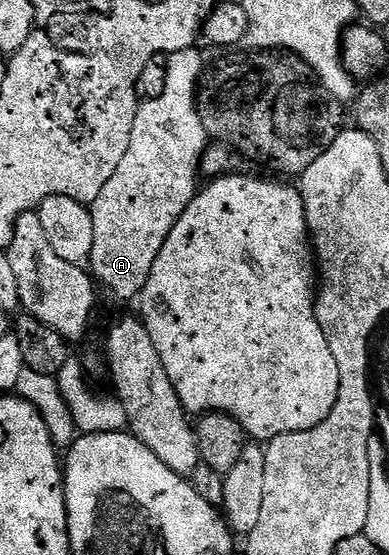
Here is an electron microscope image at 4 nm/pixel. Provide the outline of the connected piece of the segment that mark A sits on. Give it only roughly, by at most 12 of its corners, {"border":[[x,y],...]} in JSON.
{"border":[[193,47],[137,105],[89,205],[89,271],[141,297],[200,188],[208,137]]}

